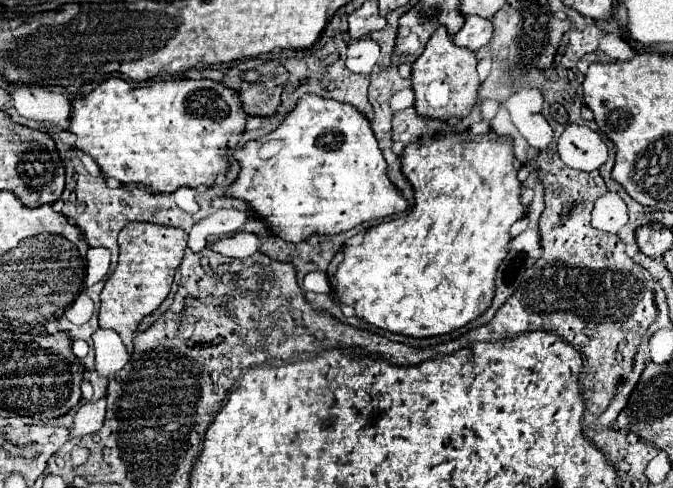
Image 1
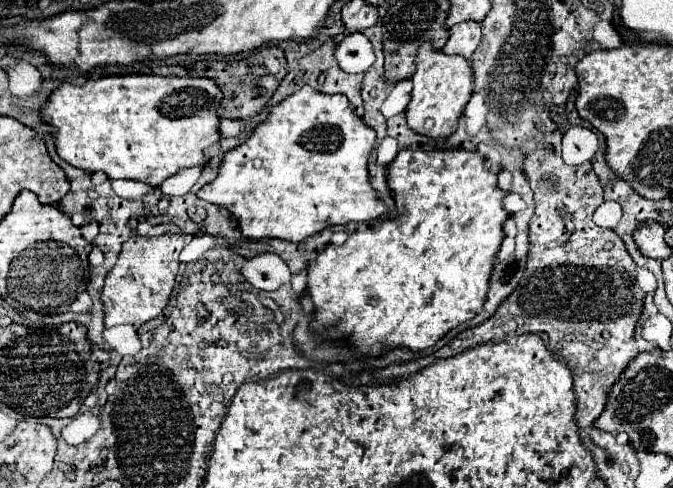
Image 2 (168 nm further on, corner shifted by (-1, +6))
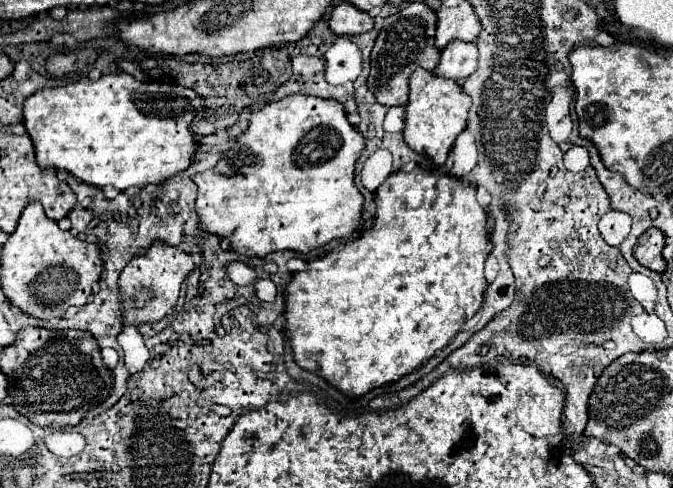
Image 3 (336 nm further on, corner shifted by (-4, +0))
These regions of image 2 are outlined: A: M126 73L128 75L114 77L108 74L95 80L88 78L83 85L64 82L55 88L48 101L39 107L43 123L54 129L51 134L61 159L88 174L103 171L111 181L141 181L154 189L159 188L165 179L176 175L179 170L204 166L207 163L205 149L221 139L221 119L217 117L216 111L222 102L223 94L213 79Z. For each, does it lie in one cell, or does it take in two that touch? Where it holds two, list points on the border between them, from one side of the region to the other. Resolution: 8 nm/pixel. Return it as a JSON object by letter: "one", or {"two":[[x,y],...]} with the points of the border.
{"A":"one"}

